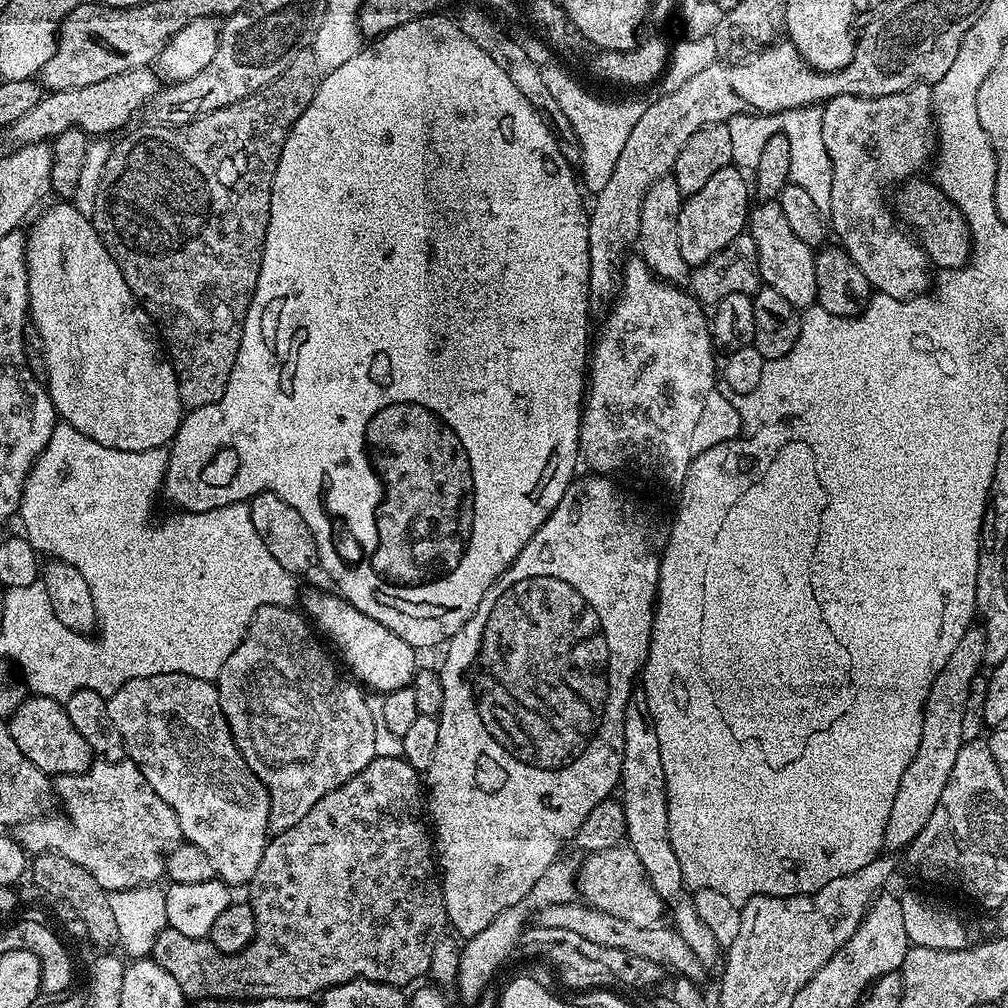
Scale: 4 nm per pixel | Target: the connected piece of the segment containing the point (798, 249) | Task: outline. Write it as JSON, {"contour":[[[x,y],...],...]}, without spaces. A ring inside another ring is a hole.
{"contour":[[[760,202],[751,209],[747,231],[754,238],[754,246],[758,246],[760,279],[767,287],[778,290],[786,302],[794,307],[807,310],[817,303],[816,287],[816,252],[790,227],[786,214],[782,214],[782,206],[778,202]]]}

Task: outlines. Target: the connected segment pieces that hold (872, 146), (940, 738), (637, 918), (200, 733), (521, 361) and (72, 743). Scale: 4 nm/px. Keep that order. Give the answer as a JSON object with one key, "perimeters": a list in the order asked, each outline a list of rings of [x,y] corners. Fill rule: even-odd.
{"perimeters":[[[[915,84],[906,91],[893,96],[836,96],[823,105],[822,134],[824,144],[831,159],[858,160],[858,164],[839,164],[833,170],[833,194],[830,211],[830,228],[841,248],[845,248],[858,262],[862,274],[872,284],[876,292],[890,294],[890,298],[907,300],[910,296],[927,293],[930,288],[928,253],[920,245],[915,235],[907,236],[903,232],[901,221],[894,215],[893,209],[882,197],[885,186],[896,186],[911,179],[927,161],[931,161],[936,150],[935,115],[932,110],[932,89],[927,84]],[[844,176],[858,176],[851,184]]],[[[983,627],[968,628],[966,634],[962,634],[962,642],[958,642],[954,654],[950,654],[946,666],[942,666],[934,678],[924,707],[922,742],[918,742],[918,754],[910,766],[906,766],[898,794],[894,794],[894,806],[890,810],[890,822],[884,835],[885,849],[907,849],[918,834],[922,834],[926,822],[930,822],[930,814],[934,814],[934,806],[938,806],[942,790],[946,790],[946,778],[950,778],[950,770],[954,770],[954,758],[958,758],[958,750],[966,742],[962,738],[962,714],[966,714],[970,686],[984,664],[985,650],[986,634]]],[[[621,846],[589,852],[583,857],[584,865],[578,868],[579,897],[591,907],[602,910],[606,914],[614,914],[614,918],[622,918],[622,922],[630,922],[634,926],[655,928],[666,916],[666,902],[654,890],[642,862],[638,862],[638,854],[634,854],[631,846]]],[[[177,672],[154,674],[126,682],[114,695],[107,697],[107,701],[110,718],[114,718],[118,734],[122,734],[127,759],[142,770],[146,782],[154,786],[154,794],[174,810],[181,837],[206,853],[217,877],[225,884],[247,885],[254,878],[270,839],[270,800],[267,788],[234,742],[228,719],[222,714],[215,683]]],[[[433,14],[433,15],[431,15],[431,16],[423,16],[423,17],[422,17],[422,18],[418,18],[418,19],[417,19],[417,20],[415,20],[415,21],[414,21],[414,22],[406,22],[406,23],[405,23],[405,24],[403,24],[403,25],[402,25],[402,26],[398,26],[398,27],[397,27],[397,28],[395,28],[395,29],[394,29],[394,30],[390,30],[390,31],[389,31],[389,32],[388,32],[388,33],[386,33],[386,35],[384,35],[384,36],[378,36],[378,37],[375,37],[375,39],[373,39],[373,40],[372,40],[372,41],[371,41],[371,43],[369,43],[369,44],[372,44],[372,45],[370,45],[370,46],[369,46],[369,48],[368,48],[368,45],[367,45],[367,46],[364,46],[364,47],[361,47],[361,49],[360,49],[360,52],[359,52],[359,53],[358,53],[358,54],[354,54],[354,58],[350,58],[350,62],[345,62],[345,63],[344,63],[344,65],[342,65],[342,66],[338,66],[338,70],[334,70],[334,71],[333,71],[333,72],[329,72],[329,73],[327,73],[327,75],[325,75],[325,76],[324,76],[324,77],[323,77],[323,79],[321,79],[321,82],[320,82],[320,85],[319,85],[319,86],[318,86],[318,90],[317,90],[317,91],[316,91],[316,93],[315,93],[315,94],[314,94],[314,98],[313,98],[313,99],[312,99],[312,101],[311,101],[311,102],[310,102],[310,106],[306,106],[306,110],[302,110],[302,118],[298,118],[298,122],[294,122],[294,123],[293,123],[293,124],[292,124],[292,128],[291,128],[291,130],[290,130],[290,131],[288,131],[288,137],[287,137],[287,138],[286,138],[286,142],[285,142],[285,143],[284,143],[284,145],[283,145],[283,146],[282,146],[282,154],[281,154],[281,155],[280,155],[280,157],[279,157],[279,158],[278,158],[278,166],[277,166],[277,167],[276,167],[276,169],[275,169],[275,170],[274,170],[274,178],[273,178],[273,179],[272,179],[272,193],[271,193],[271,194],[270,194],[270,222],[269,222],[269,223],[268,223],[268,233],[267,233],[267,234],[266,234],[266,242],[265,242],[265,243],[264,243],[264,257],[263,257],[263,258],[262,258],[262,266],[261,266],[261,267],[260,267],[260,273],[259,273],[259,274],[258,274],[258,286],[257,286],[257,287],[256,287],[256,289],[255,289],[255,290],[254,290],[254,298],[253,298],[253,299],[252,299],[252,301],[251,301],[251,302],[250,302],[250,310],[249,310],[249,311],[248,311],[248,313],[247,313],[247,314],[246,314],[246,318],[245,318],[245,319],[244,319],[244,329],[243,329],[243,330],[242,330],[242,338],[241,338],[241,339],[240,339],[240,345],[239,345],[239,346],[238,346],[238,358],[237,358],[237,359],[236,359],[236,361],[235,361],[235,362],[234,362],[234,370],[230,370],[230,382],[226,382],[226,394],[222,394],[222,398],[221,398],[221,399],[220,399],[220,400],[219,400],[219,401],[218,401],[218,403],[216,403],[216,404],[211,404],[211,405],[210,405],[210,406],[202,406],[202,407],[201,407],[201,408],[194,408],[194,409],[191,409],[191,410],[188,410],[188,411],[185,411],[185,413],[184,413],[184,415],[183,415],[183,417],[182,417],[182,419],[181,419],[181,421],[180,421],[180,425],[179,425],[179,426],[178,426],[178,430],[177,430],[177,431],[176,431],[176,436],[175,436],[175,438],[173,438],[173,439],[172,439],[172,443],[171,443],[171,445],[170,445],[170,447],[169,447],[169,448],[168,448],[168,449],[167,449],[167,454],[168,454],[168,465],[167,465],[167,466],[166,466],[166,470],[165,470],[165,471],[164,471],[164,483],[163,483],[163,485],[162,485],[162,496],[163,496],[163,499],[165,499],[165,498],[166,498],[166,499],[168,499],[168,500],[169,500],[169,502],[170,502],[170,503],[172,503],[172,504],[173,504],[173,505],[172,505],[172,506],[171,506],[171,507],[172,507],[172,508],[173,508],[173,509],[176,509],[176,510],[179,510],[179,511],[182,511],[182,512],[209,512],[209,511],[210,511],[210,510],[214,510],[214,509],[215,509],[215,508],[221,508],[221,507],[222,507],[222,506],[230,506],[230,505],[231,505],[231,504],[243,504],[243,503],[245,503],[245,502],[248,502],[248,501],[251,501],[251,499],[252,499],[252,497],[253,497],[253,496],[257,496],[257,494],[259,494],[259,493],[260,493],[260,492],[273,492],[273,493],[274,493],[274,494],[278,494],[278,498],[282,498],[282,502],[290,502],[290,506],[294,506],[294,510],[298,510],[298,514],[302,514],[302,519],[304,519],[304,521],[305,521],[305,522],[306,522],[306,526],[310,526],[310,534],[314,534],[314,542],[315,542],[315,543],[316,543],[316,549],[317,549],[317,550],[318,550],[318,554],[319,554],[319,555],[320,555],[320,559],[319,559],[319,561],[318,561],[318,564],[319,564],[319,567],[320,567],[320,568],[321,568],[321,569],[322,569],[322,568],[323,568],[323,567],[324,567],[324,572],[325,572],[325,574],[326,574],[326,575],[328,575],[328,576],[329,576],[329,578],[330,578],[330,579],[332,579],[332,580],[333,580],[333,582],[334,582],[334,583],[336,583],[336,585],[334,585],[334,588],[335,588],[335,591],[336,591],[336,592],[337,592],[337,593],[339,593],[339,595],[341,595],[341,596],[343,596],[343,597],[344,597],[344,599],[345,599],[345,600],[348,600],[348,601],[349,601],[349,603],[351,603],[351,604],[352,604],[352,605],[353,605],[353,606],[354,606],[354,607],[356,607],[356,608],[357,608],[357,609],[358,609],[358,610],[360,610],[360,611],[361,611],[361,612],[362,612],[362,614],[366,614],[366,615],[369,615],[369,616],[370,616],[370,618],[374,618],[374,620],[375,620],[375,622],[380,622],[380,623],[381,623],[381,624],[382,624],[382,626],[384,626],[384,627],[385,627],[385,628],[386,628],[386,630],[388,630],[388,631],[392,631],[392,632],[393,632],[393,633],[394,633],[394,634],[396,634],[396,635],[397,635],[397,636],[398,636],[398,638],[402,638],[402,640],[403,640],[403,641],[404,641],[404,642],[406,642],[406,643],[408,643],[408,644],[409,644],[409,645],[410,645],[410,647],[412,647],[412,648],[414,648],[414,649],[415,649],[415,650],[422,650],[422,648],[432,648],[432,647],[434,647],[434,646],[435,646],[435,644],[440,644],[440,643],[441,643],[441,644],[440,644],[440,645],[443,645],[443,644],[444,644],[444,643],[445,643],[445,642],[447,642],[447,641],[449,641],[449,640],[451,640],[451,639],[452,639],[452,637],[453,637],[453,636],[455,636],[455,635],[456,635],[456,631],[458,631],[458,630],[459,630],[459,628],[460,628],[460,627],[461,627],[461,626],[463,626],[463,624],[464,624],[464,623],[465,623],[465,622],[466,622],[466,621],[467,621],[467,620],[468,620],[468,619],[470,619],[470,618],[471,618],[471,616],[472,616],[472,615],[473,615],[473,614],[474,614],[474,610],[478,610],[478,606],[479,606],[479,605],[480,605],[480,603],[481,603],[481,602],[482,602],[482,598],[483,598],[483,597],[484,597],[484,594],[485,594],[485,592],[487,592],[487,590],[488,590],[488,588],[489,588],[489,587],[490,587],[490,585],[492,585],[492,583],[494,583],[494,582],[495,582],[495,580],[499,580],[499,579],[500,579],[500,575],[502,575],[502,573],[504,573],[504,571],[506,571],[506,570],[507,570],[507,568],[509,568],[509,566],[510,566],[510,565],[512,565],[512,563],[513,563],[513,562],[514,562],[514,561],[515,561],[515,560],[516,560],[516,559],[517,559],[517,558],[518,558],[518,554],[519,554],[519,553],[520,553],[520,552],[521,552],[521,550],[522,550],[522,549],[523,549],[523,548],[524,548],[524,547],[525,547],[525,546],[526,546],[526,542],[530,542],[530,538],[534,538],[534,534],[535,534],[535,533],[536,533],[536,531],[537,531],[537,530],[538,530],[538,526],[542,526],[542,522],[546,522],[546,518],[550,518],[550,514],[551,514],[551,513],[552,513],[552,511],[553,511],[553,510],[554,510],[554,506],[558,506],[558,502],[562,502],[562,494],[566,494],[566,490],[567,490],[567,489],[568,489],[568,488],[569,488],[569,486],[571,486],[571,484],[573,484],[573,482],[574,482],[574,477],[575,477],[575,476],[576,476],[576,475],[577,475],[577,472],[576,472],[576,460],[577,460],[577,464],[578,464],[578,461],[579,461],[579,460],[580,460],[580,459],[581,459],[581,455],[580,455],[580,418],[581,418],[581,415],[582,415],[582,409],[583,409],[583,407],[584,407],[584,401],[585,401],[585,399],[586,399],[586,373],[587,373],[587,372],[588,372],[588,371],[589,371],[589,368],[590,368],[590,336],[589,336],[589,340],[588,340],[588,320],[589,320],[589,321],[590,321],[590,309],[589,309],[589,307],[588,307],[588,283],[589,283],[589,282],[590,282],[590,246],[589,246],[589,245],[588,245],[588,217],[589,217],[589,215],[590,215],[590,212],[589,212],[589,209],[588,209],[588,208],[587,208],[587,207],[586,207],[586,200],[585,200],[585,204],[584,204],[584,200],[583,200],[583,198],[582,198],[582,197],[580,197],[580,192],[581,192],[581,193],[582,193],[582,188],[581,188],[581,185],[580,185],[580,184],[579,184],[579,183],[578,183],[578,176],[577,176],[577,173],[576,173],[576,172],[575,172],[575,171],[574,171],[574,168],[573,168],[573,165],[572,165],[572,164],[571,164],[571,163],[570,163],[570,162],[569,162],[569,160],[567,160],[567,159],[566,159],[566,157],[564,157],[564,155],[563,155],[563,154],[562,154],[562,150],[561,150],[561,149],[560,149],[560,143],[558,143],[558,141],[556,141],[556,136],[555,136],[555,135],[554,135],[554,133],[553,133],[553,132],[551,132],[551,130],[549,130],[549,129],[548,129],[548,127],[547,127],[547,126],[546,126],[546,122],[545,122],[545,121],[544,121],[544,119],[543,119],[543,118],[541,118],[541,116],[540,116],[540,115],[539,115],[539,114],[538,114],[538,110],[534,110],[534,106],[530,106],[530,102],[526,102],[526,98],[525,98],[525,97],[524,97],[524,96],[523,96],[523,94],[521,94],[521,92],[520,92],[520,91],[518,91],[518,86],[514,86],[514,82],[510,82],[510,77],[509,77],[509,76],[507,76],[507,75],[506,75],[506,73],[505,73],[505,72],[504,72],[504,71],[502,71],[502,70],[501,70],[501,68],[499,68],[499,67],[498,67],[498,66],[497,66],[497,65],[496,65],[496,63],[494,63],[494,61],[492,61],[492,59],[491,59],[491,58],[490,58],[490,54],[486,54],[486,50],[482,50],[482,46],[478,46],[478,45],[476,45],[476,43],[475,43],[475,42],[470,42],[470,38],[466,38],[466,34],[462,34],[462,30],[461,30],[461,29],[460,29],[460,26],[459,26],[459,23],[457,23],[457,21],[456,21],[456,20],[455,20],[455,19],[452,19],[452,20],[447,20],[447,18],[446,18],[446,17],[444,17],[444,16],[440,16],[440,15],[441,15],[441,14]]],[[[29,695],[6,720],[10,730],[10,738],[18,745],[18,750],[38,766],[38,770],[48,773],[49,777],[65,776],[84,772],[94,757],[90,746],[86,746],[86,738],[74,730],[74,722],[66,714],[61,701],[51,700],[45,696]]]]}

